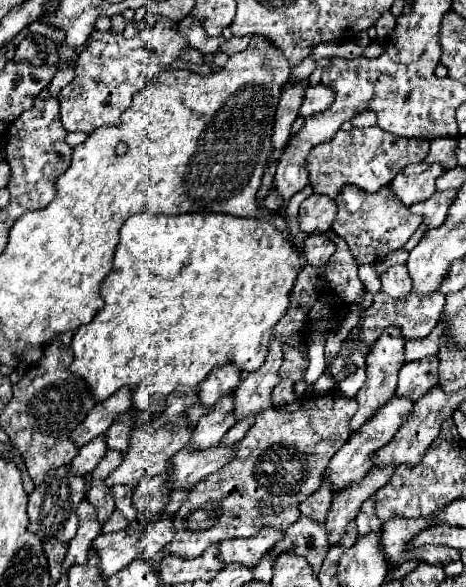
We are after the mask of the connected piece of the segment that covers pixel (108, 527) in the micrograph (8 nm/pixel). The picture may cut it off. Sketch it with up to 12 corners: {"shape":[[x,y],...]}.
{"shape":[[117,511],[103,525],[103,533],[115,533],[125,529],[129,521]]}

